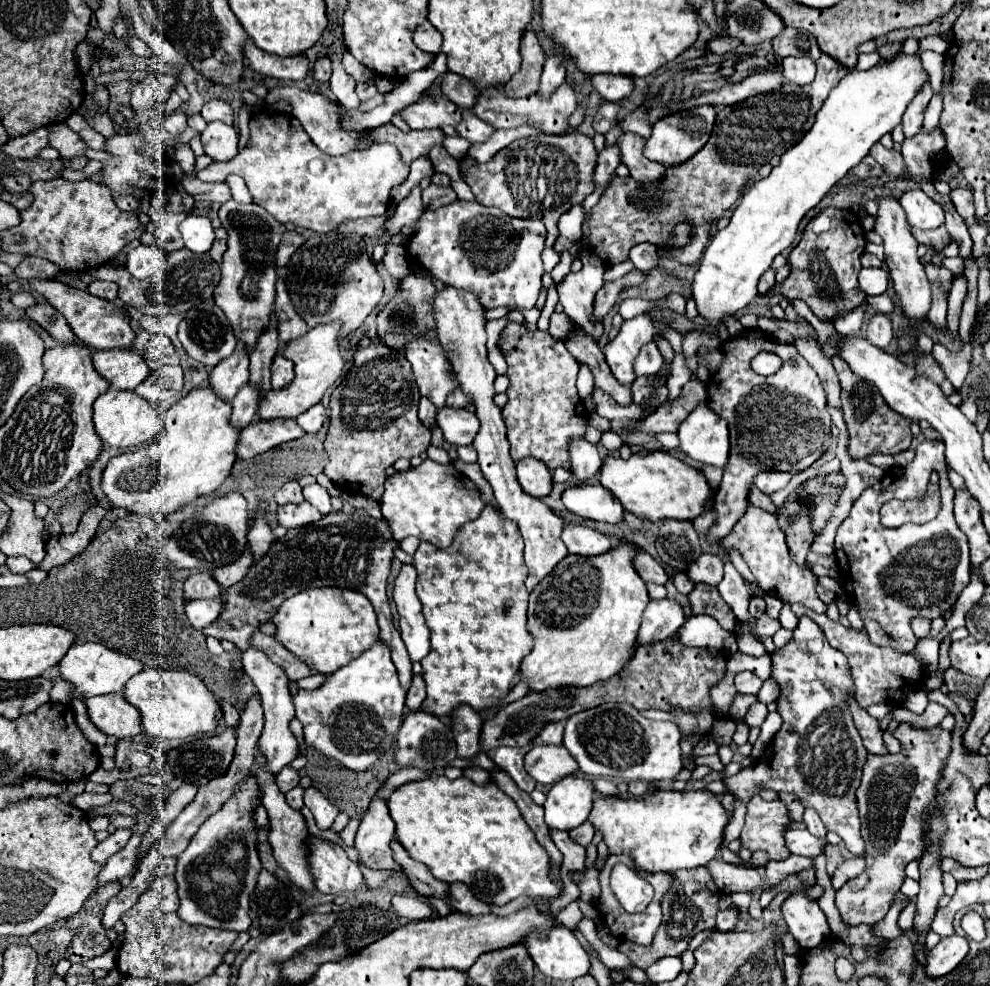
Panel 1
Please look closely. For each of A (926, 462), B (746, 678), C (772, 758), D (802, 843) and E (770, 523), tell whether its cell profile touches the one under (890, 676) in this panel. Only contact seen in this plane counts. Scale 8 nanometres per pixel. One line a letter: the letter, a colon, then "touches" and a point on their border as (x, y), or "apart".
A: touches (885, 645)
B: apart
C: touches (835, 648)
D: apart
E: touches (808, 607)

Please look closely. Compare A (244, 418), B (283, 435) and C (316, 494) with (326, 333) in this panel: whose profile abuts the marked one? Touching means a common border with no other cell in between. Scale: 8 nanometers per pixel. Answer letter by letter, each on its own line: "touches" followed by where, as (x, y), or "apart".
A: touches (257, 409)
B: touches (275, 417)
C: apart

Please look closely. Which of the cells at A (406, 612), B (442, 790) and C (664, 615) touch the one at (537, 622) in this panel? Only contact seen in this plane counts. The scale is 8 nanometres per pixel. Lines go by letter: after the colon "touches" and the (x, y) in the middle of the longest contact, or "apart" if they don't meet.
A: apart
B: apart
C: touches (641, 621)

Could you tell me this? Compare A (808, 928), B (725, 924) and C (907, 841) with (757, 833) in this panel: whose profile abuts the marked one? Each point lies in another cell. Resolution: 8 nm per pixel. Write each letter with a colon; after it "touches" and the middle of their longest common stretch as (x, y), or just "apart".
A: apart
B: apart
C: apart

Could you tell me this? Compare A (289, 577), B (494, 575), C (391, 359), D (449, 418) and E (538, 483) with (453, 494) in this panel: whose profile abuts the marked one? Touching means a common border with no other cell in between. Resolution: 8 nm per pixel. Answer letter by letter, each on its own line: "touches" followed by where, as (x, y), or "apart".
A: touches (390, 529)
B: touches (456, 532)
C: touches (383, 489)
D: apart
E: apart

